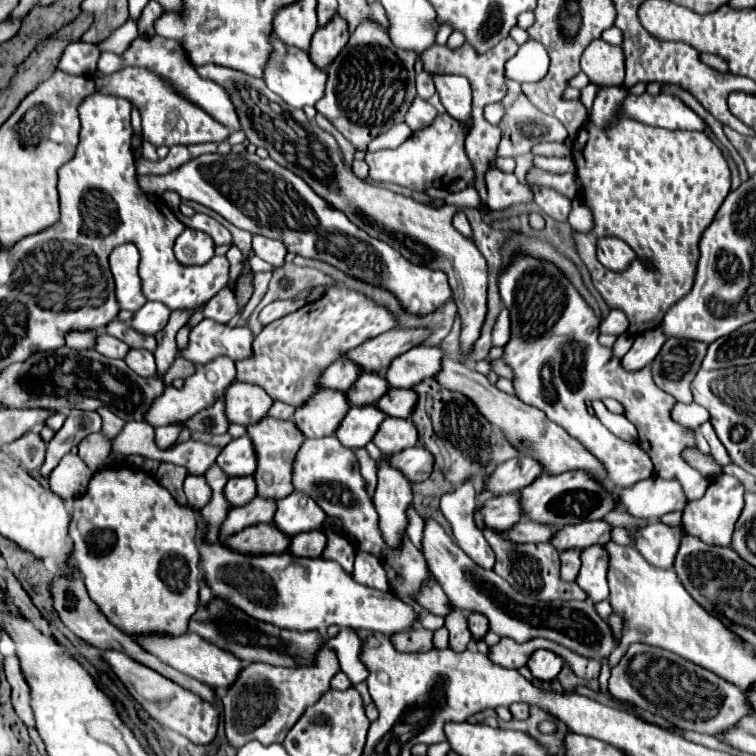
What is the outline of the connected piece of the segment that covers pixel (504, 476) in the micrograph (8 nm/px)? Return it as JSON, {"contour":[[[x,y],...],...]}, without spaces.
{"contour":[[[530,456],[512,458],[496,468],[496,472],[486,480],[484,490],[492,494],[502,492],[520,492],[528,484],[532,484],[544,472],[542,464]]]}

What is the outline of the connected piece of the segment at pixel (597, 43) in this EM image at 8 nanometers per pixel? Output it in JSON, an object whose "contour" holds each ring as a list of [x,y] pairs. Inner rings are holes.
{"contour":[[[602,38],[594,40],[582,54],[582,72],[590,78],[592,84],[622,84],[625,77],[622,49],[606,44]]]}

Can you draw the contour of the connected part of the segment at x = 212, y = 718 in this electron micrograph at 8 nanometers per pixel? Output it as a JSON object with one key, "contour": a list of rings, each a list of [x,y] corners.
{"contour":[[[106,650],[102,652],[102,660],[112,668],[112,672],[120,678],[120,682],[126,686],[126,690],[132,694],[132,698],[160,724],[168,726],[170,730],[186,736],[194,744],[210,744],[218,730],[218,710],[204,702],[200,696],[194,696],[188,690],[182,690],[182,686],[170,682],[168,678],[162,678],[162,674],[154,672],[152,668],[132,660],[124,652],[118,650]]]}

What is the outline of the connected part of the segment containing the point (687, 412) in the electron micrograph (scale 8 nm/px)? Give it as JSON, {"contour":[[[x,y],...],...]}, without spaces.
{"contour":[[[696,402],[676,404],[674,410],[672,410],[672,416],[684,426],[698,426],[698,424],[702,424],[702,422],[706,422],[710,418],[708,410],[702,408],[700,404],[696,404]]]}

